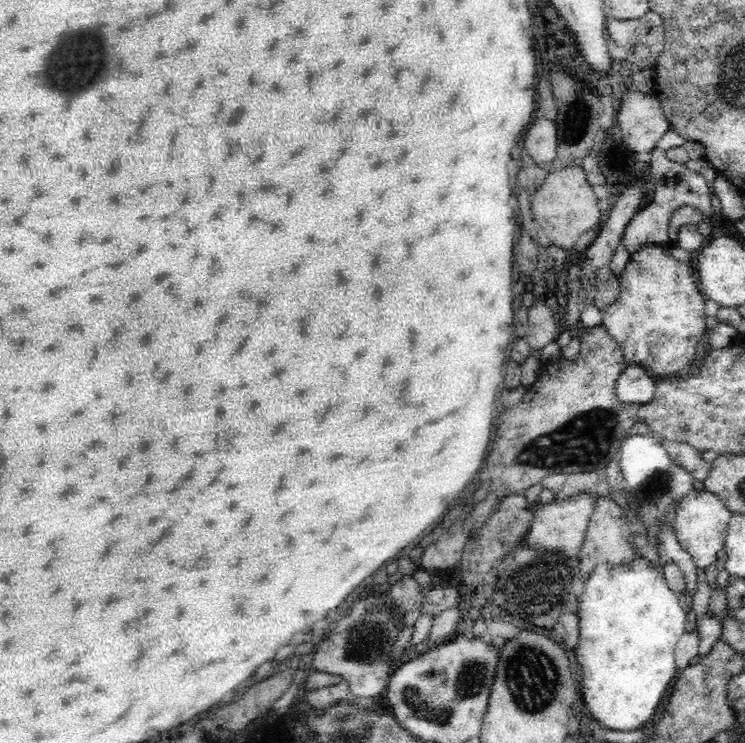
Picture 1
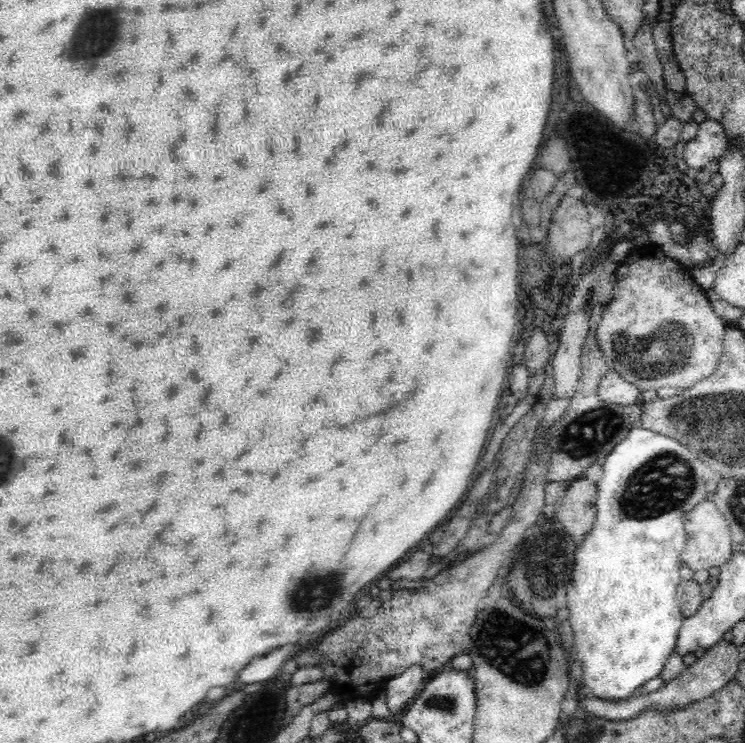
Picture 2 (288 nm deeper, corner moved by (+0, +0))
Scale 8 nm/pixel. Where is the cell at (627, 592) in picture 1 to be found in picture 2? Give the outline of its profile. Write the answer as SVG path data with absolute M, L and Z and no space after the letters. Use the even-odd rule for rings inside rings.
M634 428L614 452L606 456L602 466L604 478L596 484L596 524L576 550L572 582L566 588L568 606L564 616L576 636L574 646L568 650L568 660L582 666L584 688L598 700L622 702L634 698L634 692L640 690L644 682L658 678L676 650L676 640L684 624L676 596L686 548L684 516L696 504L708 500L706 484L710 482L710 466L688 446L646 428Z

